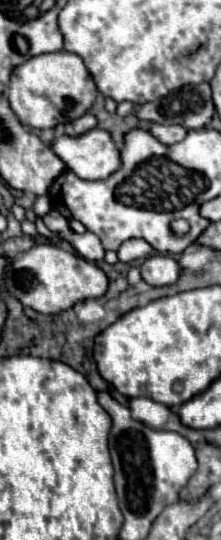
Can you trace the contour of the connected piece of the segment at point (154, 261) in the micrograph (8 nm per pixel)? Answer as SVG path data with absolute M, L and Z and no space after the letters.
M152 256L142 262L140 274L150 286L168 286L178 280L180 266L172 256Z

